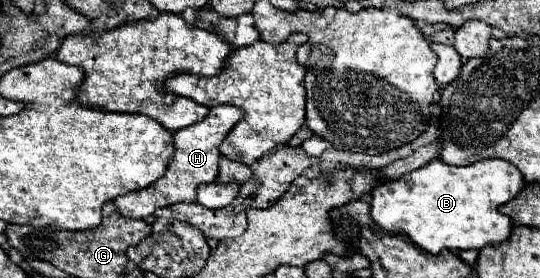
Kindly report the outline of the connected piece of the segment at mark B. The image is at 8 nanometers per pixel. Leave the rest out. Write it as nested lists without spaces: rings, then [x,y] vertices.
[[[434,159],[426,163],[424,167],[402,175],[400,179],[380,183],[372,189],[372,201],[370,201],[370,213],[378,227],[382,227],[388,233],[402,233],[408,235],[412,243],[416,243],[420,249],[428,251],[430,255],[438,255],[442,249],[460,251],[460,249],[482,249],[486,245],[494,245],[500,241],[506,241],[512,231],[512,221],[498,211],[500,205],[514,199],[518,191],[524,187],[522,173],[508,161],[500,159],[486,159],[476,161],[466,167],[454,167],[446,165],[440,159]]]

